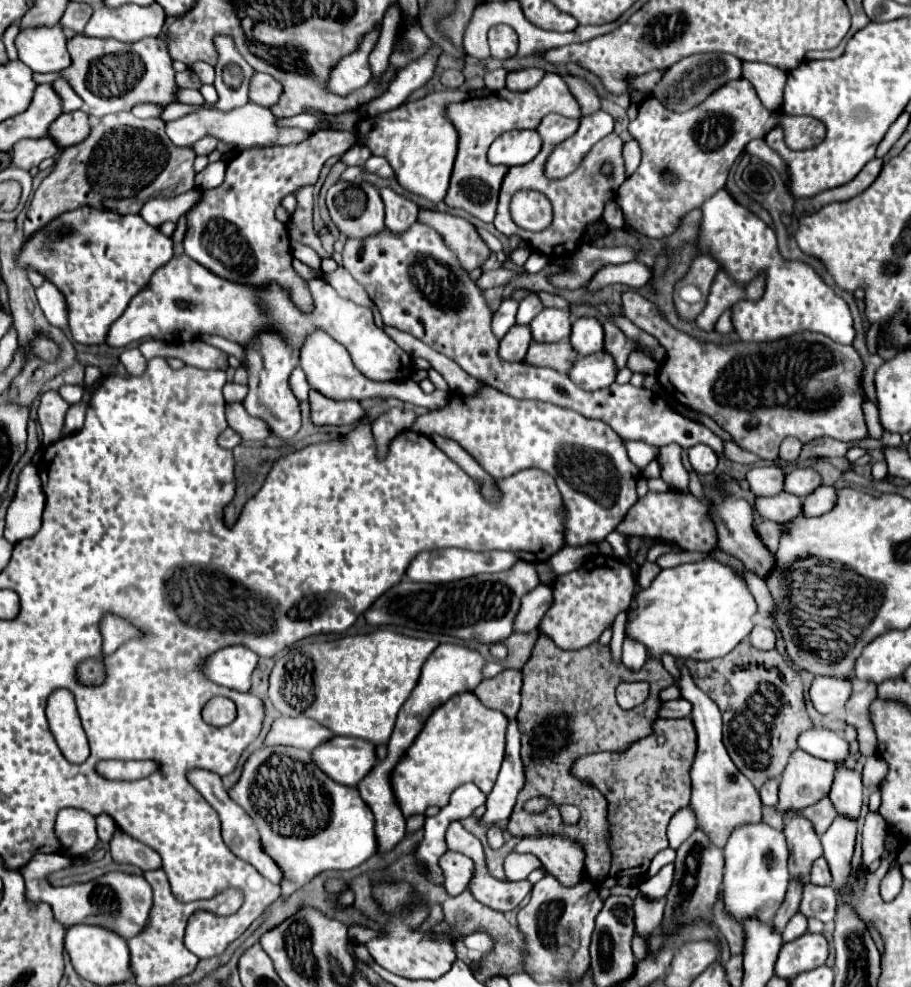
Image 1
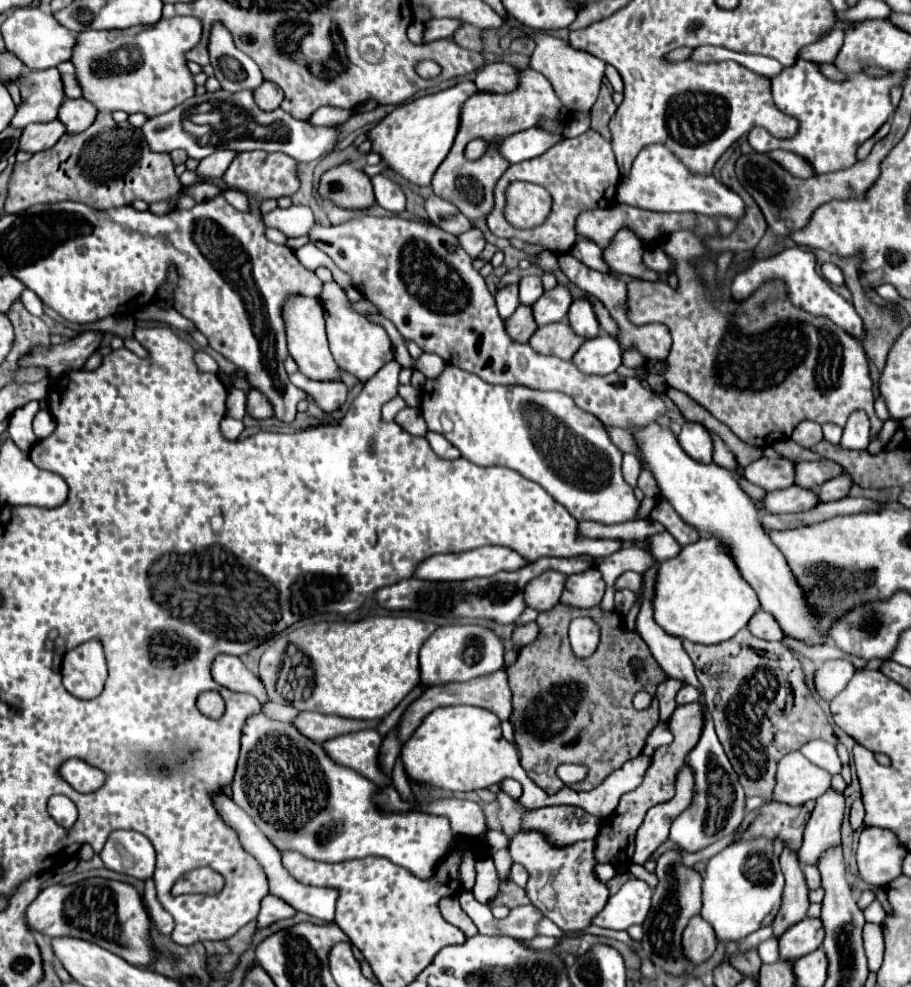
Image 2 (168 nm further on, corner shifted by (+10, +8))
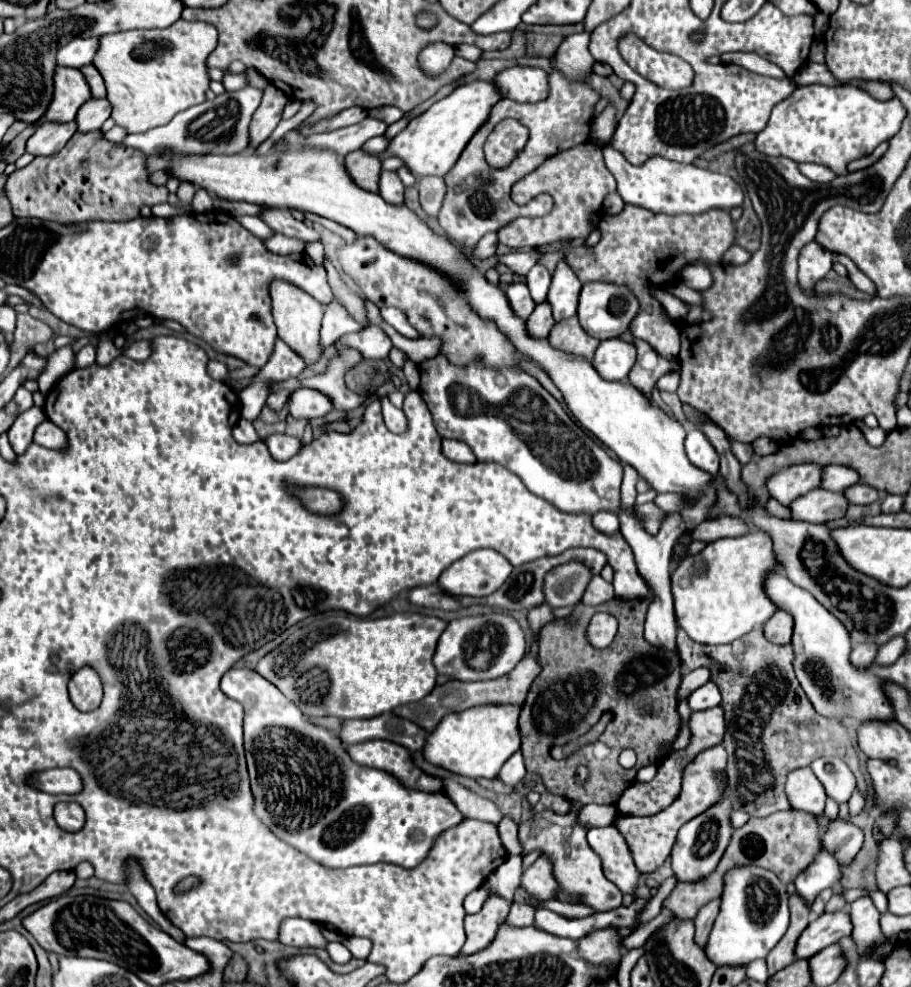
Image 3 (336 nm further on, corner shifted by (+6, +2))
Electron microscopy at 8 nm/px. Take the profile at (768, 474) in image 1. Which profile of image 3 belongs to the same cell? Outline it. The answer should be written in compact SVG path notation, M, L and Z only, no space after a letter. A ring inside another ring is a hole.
M813 462L795 464L795 466L789 466L787 470L779 470L775 476L771 476L767 490L775 500L789 506L795 498L807 494L813 488L819 488L821 478L823 478L821 464L813 464Z

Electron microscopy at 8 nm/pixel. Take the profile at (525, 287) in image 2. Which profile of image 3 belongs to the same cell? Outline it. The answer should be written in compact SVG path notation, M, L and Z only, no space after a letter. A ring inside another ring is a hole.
M535 264L525 278L527 278L527 286L531 290L531 298L537 304L539 302L545 302L547 300L549 286L551 286L551 274L547 272L547 268L541 266L541 264Z

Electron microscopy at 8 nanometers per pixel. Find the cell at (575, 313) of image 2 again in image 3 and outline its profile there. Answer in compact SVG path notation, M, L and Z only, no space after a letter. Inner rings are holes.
M587 282L581 290L577 316L583 330L597 340L617 338L629 332L629 324L637 316L637 312L639 312L639 300L627 286L617 286L617 284L607 284L607 282Z

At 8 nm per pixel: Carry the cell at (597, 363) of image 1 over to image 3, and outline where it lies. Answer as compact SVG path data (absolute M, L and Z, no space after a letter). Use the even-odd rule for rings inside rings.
M611 338L599 344L593 366L605 380L625 380L635 364L635 356L635 344L621 338Z

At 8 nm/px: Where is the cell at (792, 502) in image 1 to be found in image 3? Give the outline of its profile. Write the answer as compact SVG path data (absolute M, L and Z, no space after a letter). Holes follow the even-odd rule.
M811 490L809 494L805 494L805 498L797 498L797 502L793 502L791 512L793 518L803 520L803 522L811 522L811 524L823 524L823 522L831 522L837 518L843 518L847 512L849 500L845 498L843 492L831 492L831 490Z

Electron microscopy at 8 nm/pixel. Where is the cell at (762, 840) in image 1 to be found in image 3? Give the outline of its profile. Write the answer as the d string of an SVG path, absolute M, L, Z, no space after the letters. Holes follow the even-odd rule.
M759 866L729 870L721 894L721 910L705 944L705 956L715 966L747 966L757 958L767 958L789 926L787 900L785 886L773 872Z

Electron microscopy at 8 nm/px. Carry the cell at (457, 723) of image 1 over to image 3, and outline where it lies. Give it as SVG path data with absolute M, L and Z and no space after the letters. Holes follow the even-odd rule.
M485 704L473 706L465 712L445 716L437 728L427 736L425 758L431 764L449 768L451 772L471 776L471 778L495 778L505 764L519 748L519 712L521 706L499 706Z

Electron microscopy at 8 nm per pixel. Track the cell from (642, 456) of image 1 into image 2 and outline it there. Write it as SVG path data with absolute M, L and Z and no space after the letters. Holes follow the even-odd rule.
M623 454L623 478L627 480L627 484L631 484L633 488L637 487L637 480L643 466L633 454Z

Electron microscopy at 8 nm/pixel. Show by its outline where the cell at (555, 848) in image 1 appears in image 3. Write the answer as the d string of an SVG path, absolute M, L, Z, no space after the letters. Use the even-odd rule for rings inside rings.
M587 804L581 808L581 816L579 816L579 822L589 826L589 828L595 828L595 826L609 826L613 824L613 818L617 814L617 808L615 806L599 806L599 804Z

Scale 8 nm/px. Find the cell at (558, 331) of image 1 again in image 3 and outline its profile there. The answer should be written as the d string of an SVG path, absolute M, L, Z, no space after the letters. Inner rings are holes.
M559 260L557 268L553 272L553 282L551 282L549 296L547 296L547 302L553 306L555 322L577 314L581 286L583 284L579 282L575 270L565 260Z

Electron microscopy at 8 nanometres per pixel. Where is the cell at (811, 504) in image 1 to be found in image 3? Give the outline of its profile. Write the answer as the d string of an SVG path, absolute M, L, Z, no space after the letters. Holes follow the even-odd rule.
M863 482L851 486L851 490L845 490L845 496L851 500L851 504L873 504L879 500L879 492Z

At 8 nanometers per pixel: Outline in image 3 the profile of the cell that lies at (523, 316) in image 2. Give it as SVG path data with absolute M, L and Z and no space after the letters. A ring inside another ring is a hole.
M541 302L535 306L533 314L527 318L527 330L537 336L537 338L547 338L551 328L553 328L555 320L551 314L551 304L549 302Z

